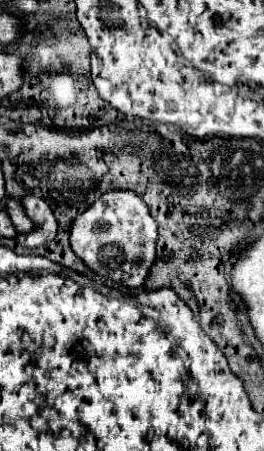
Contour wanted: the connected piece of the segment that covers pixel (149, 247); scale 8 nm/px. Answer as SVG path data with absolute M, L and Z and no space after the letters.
M106 191L94 201L86 213L78 215L70 229L72 251L82 259L82 263L108 277L116 273L118 277L108 277L114 283L122 283L128 289L138 289L144 285L146 275L156 259L156 239L158 225L150 217L146 203L134 191Z

